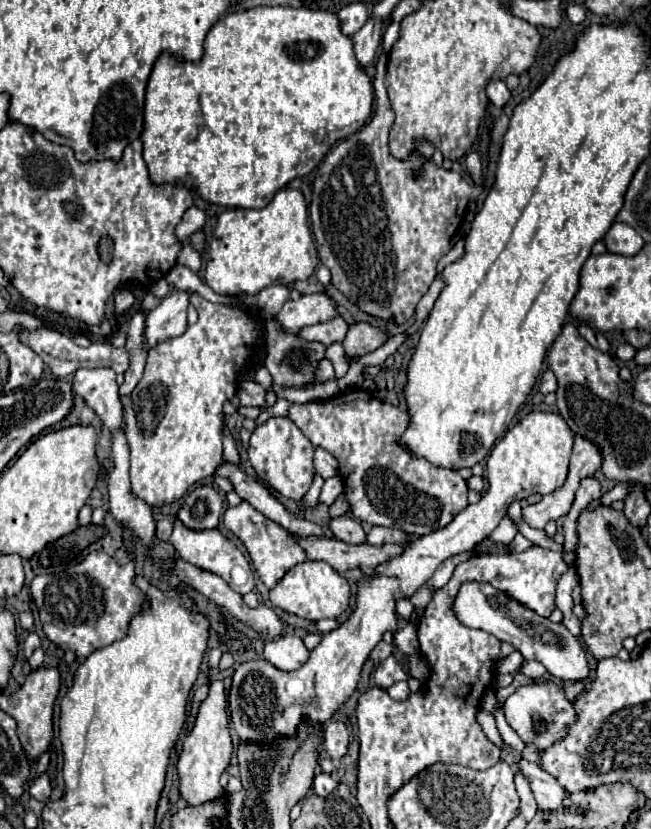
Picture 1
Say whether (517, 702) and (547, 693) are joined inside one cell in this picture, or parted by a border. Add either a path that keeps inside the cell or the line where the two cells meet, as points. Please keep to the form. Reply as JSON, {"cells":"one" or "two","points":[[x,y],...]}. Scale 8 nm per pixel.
{"cells":"one","points":[[532,700]]}

